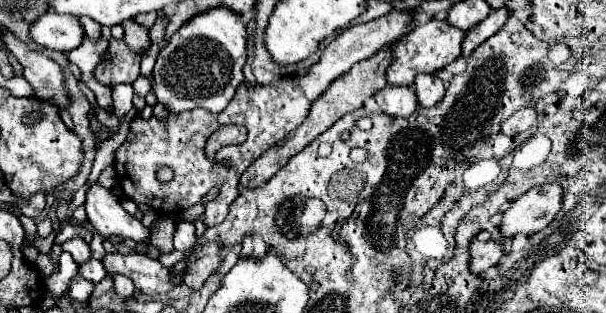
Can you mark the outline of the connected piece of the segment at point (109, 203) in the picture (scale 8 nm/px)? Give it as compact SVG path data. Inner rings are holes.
M97 183L91 185L87 191L87 215L93 227L99 231L103 239L119 237L119 239L131 239L137 245L149 245L149 229L141 225L139 219L129 215L119 199L115 199L109 189L99 187Z

